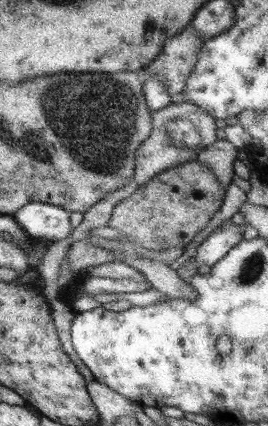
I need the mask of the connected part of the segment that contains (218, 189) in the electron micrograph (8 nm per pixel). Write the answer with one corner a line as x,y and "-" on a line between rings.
198,161
187,162
165,170
113,207
107,225
129,238
128,242
149,250
185,248
207,227
221,208
226,188
213,170

